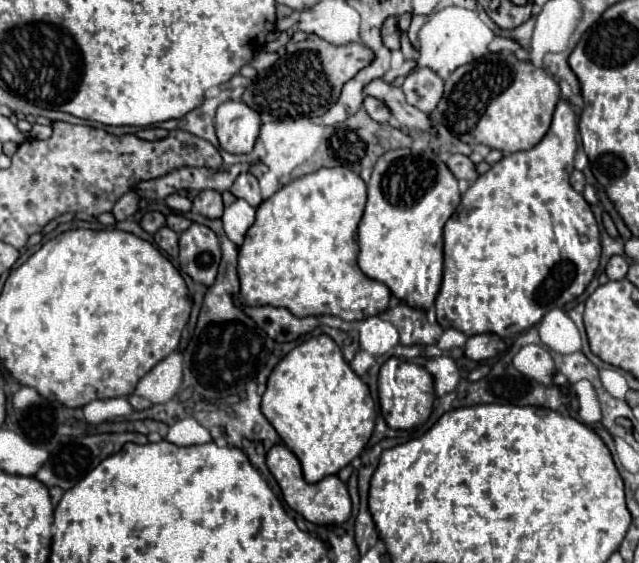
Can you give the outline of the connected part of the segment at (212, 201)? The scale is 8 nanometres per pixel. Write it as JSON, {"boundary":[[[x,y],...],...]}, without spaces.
{"boundary":[[[212,189],[200,191],[194,197],[194,211],[208,217],[208,219],[220,219],[222,211],[224,211],[222,195],[218,191],[212,191]]]}

